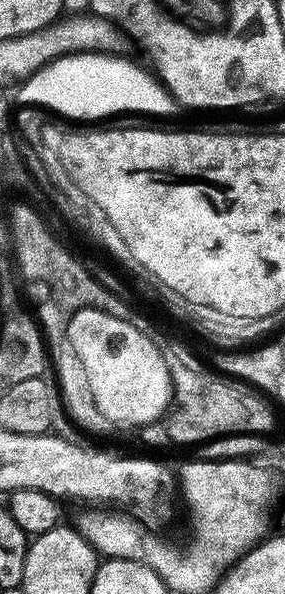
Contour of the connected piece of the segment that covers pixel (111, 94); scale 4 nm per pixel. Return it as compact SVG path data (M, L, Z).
M90 51L69 54L47 63L28 76L16 94L19 105L48 108L78 120L104 118L122 112L150 114L170 118L181 113L182 107L169 91L147 70L138 68L121 55Z

